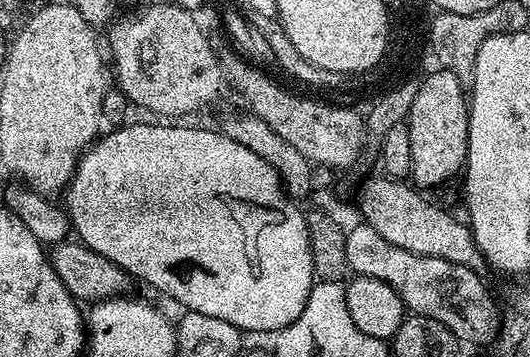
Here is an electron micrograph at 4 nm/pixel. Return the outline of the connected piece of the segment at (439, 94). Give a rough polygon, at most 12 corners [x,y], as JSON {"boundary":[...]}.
{"boundary":[[451,69],[421,78],[409,176],[442,185],[466,164],[470,106]]}

